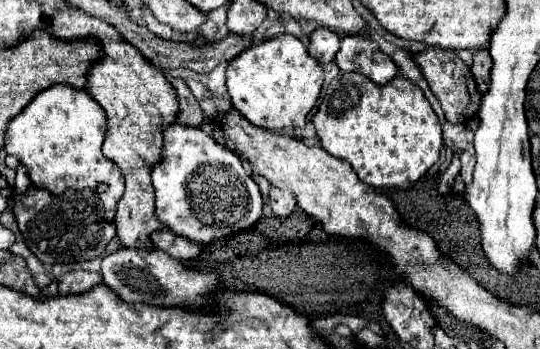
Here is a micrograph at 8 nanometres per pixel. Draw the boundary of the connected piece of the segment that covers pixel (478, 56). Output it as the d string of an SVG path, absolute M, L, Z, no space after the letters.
M486 46L482 50L478 50L478 52L474 52L474 64L472 64L470 70L472 70L474 78L482 78L482 80L490 78L492 58L490 58L490 52L488 52Z

